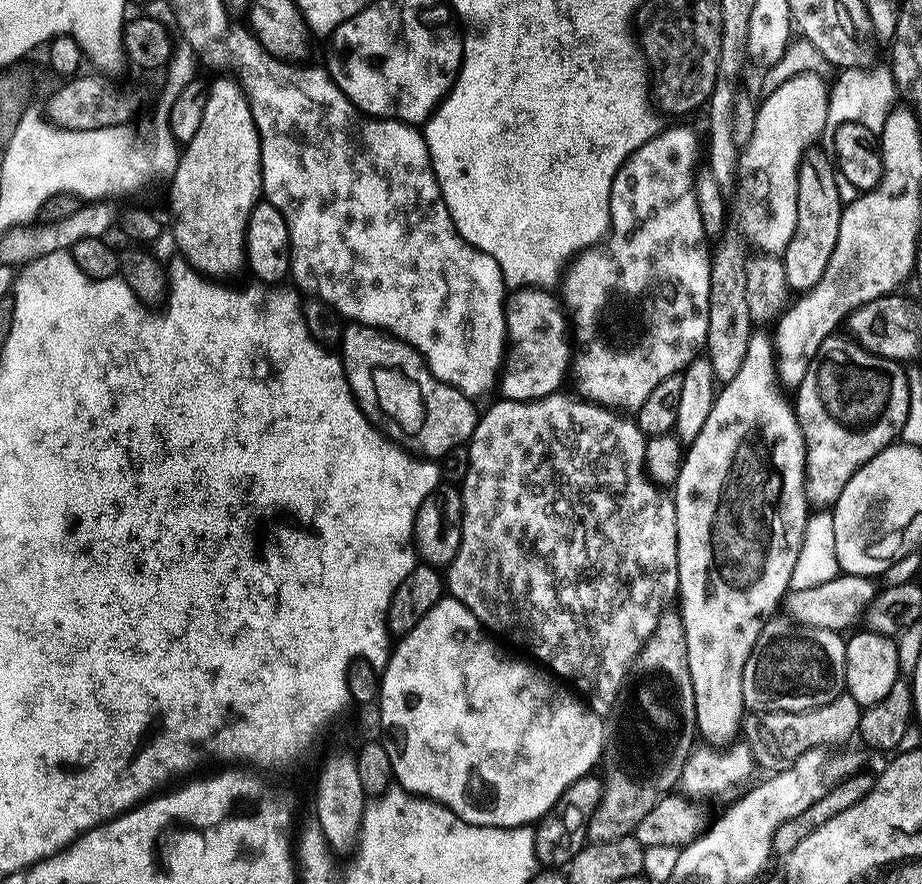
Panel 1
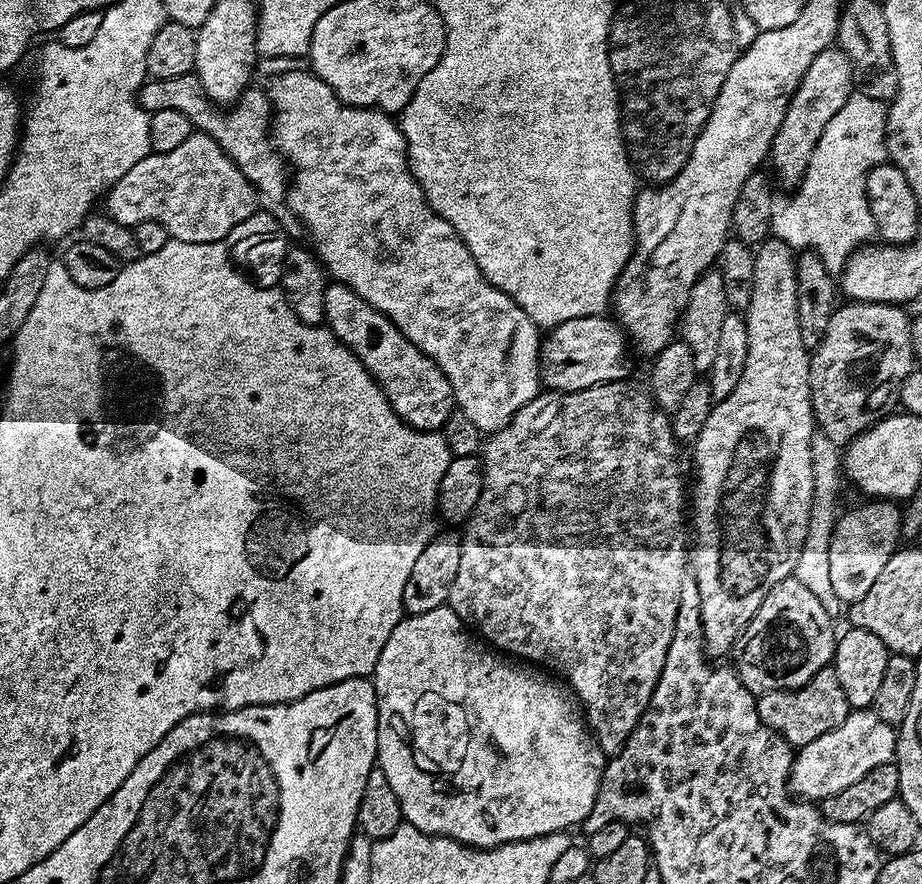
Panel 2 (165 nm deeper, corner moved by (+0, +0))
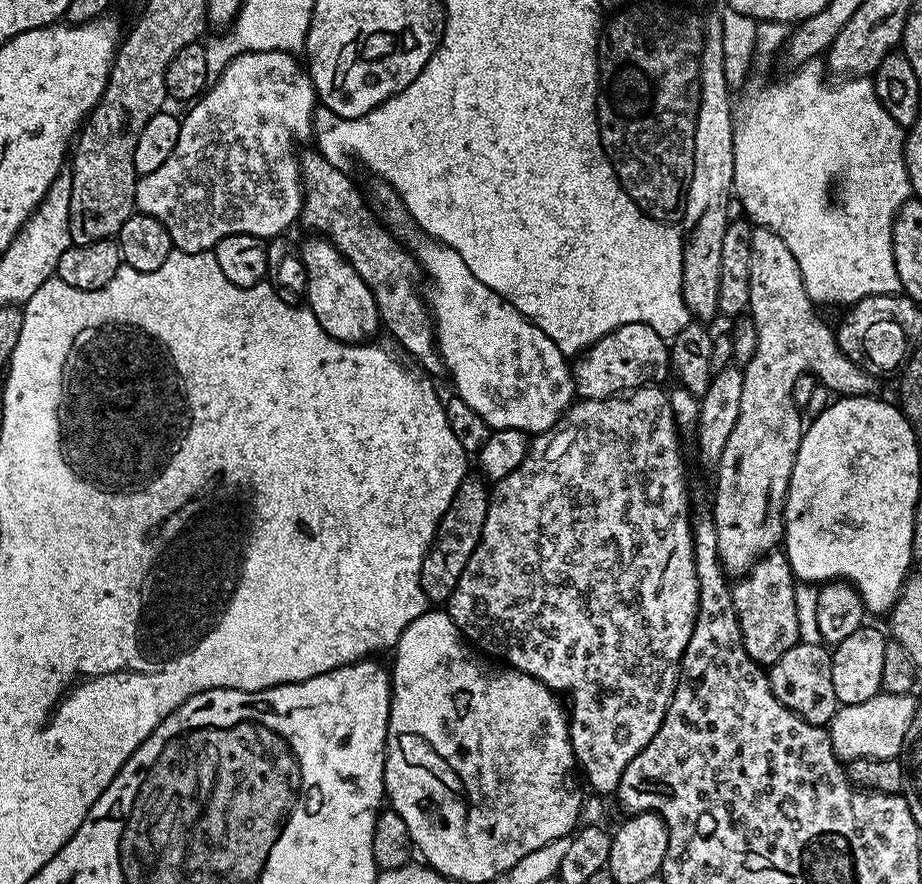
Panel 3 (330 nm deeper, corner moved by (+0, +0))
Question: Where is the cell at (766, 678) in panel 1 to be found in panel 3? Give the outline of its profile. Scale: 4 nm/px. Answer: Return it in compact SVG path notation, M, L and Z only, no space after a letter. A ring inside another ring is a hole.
M773 550L760 560L757 560L749 572L745 572L731 585L734 610L738 614L738 622L742 630L742 642L746 646L746 654L754 658L754 662L761 666L771 666L790 650L800 640L798 613L795 610L795 590L798 581L792 574L792 567L788 565L783 551Z

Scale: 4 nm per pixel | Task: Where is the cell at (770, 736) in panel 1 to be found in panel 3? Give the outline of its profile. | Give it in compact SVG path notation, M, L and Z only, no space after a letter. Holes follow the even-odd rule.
M797 642L767 669L770 690L782 706L794 710L794 714L806 718L806 722L827 726L831 724L838 707L834 678L830 674L831 665L832 653L823 643L808 645Z

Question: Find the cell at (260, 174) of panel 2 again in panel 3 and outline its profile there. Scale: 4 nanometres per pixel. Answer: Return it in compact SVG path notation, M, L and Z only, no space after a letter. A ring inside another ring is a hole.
M311 150L299 157L300 175L304 185L304 204L300 208L301 225L305 224L309 228L309 233L315 234L317 237L329 240L336 249L341 252L345 258L354 266L354 270L358 270L358 278L362 278L362 282L366 282L366 286L370 286L370 294L374 294L374 302L380 311L380 322L383 331L389 332L418 363L429 377L444 376L446 369L444 361L440 358L440 352L436 349L436 329L432 323L432 314L426 303L425 297L422 295L422 288L416 283L421 283L422 269L413 253L408 252L387 232L389 229L376 221L376 216L370 209L364 205L364 196L360 193L360 188L347 175L345 169L334 166L330 162L326 162L326 158L320 155L319 151Z

